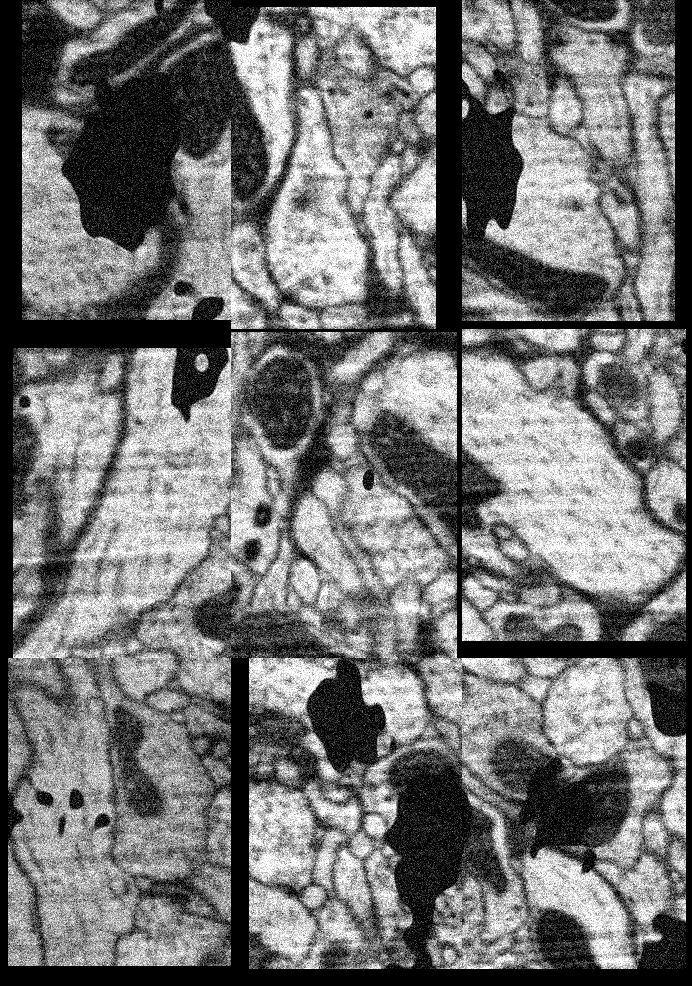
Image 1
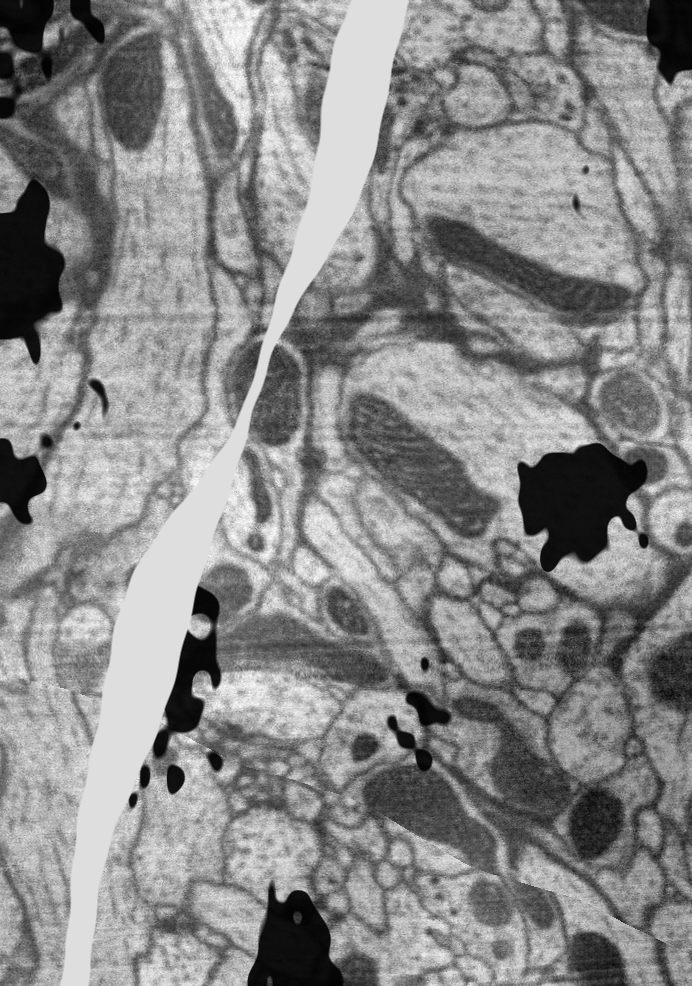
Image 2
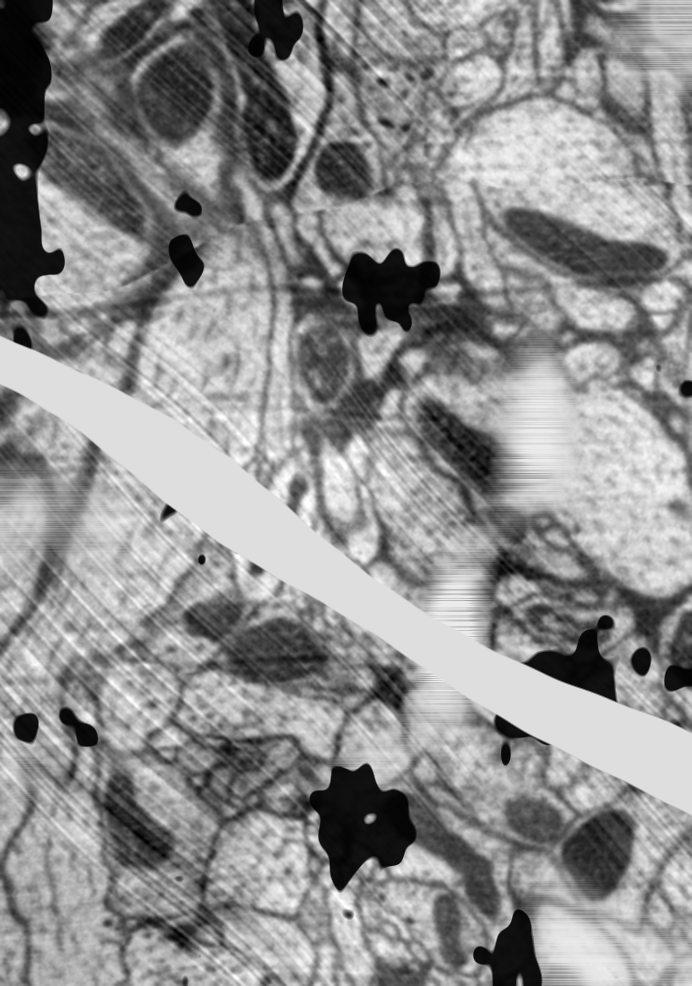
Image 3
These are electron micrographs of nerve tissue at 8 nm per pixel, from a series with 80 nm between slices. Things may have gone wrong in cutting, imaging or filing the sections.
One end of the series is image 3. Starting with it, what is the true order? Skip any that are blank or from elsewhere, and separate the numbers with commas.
3, 1, 2

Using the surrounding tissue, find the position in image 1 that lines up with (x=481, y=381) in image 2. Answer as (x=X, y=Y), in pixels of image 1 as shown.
(x=479, y=367)

